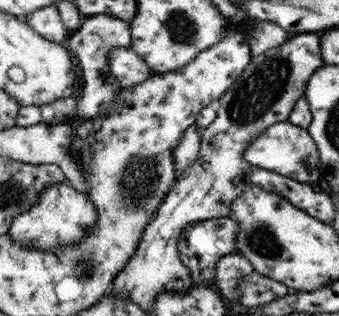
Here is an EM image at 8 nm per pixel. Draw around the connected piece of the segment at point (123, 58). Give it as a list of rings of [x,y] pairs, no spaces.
[[[119,46],[107,52],[107,65],[121,90],[131,88],[153,75],[143,59],[130,47]]]

